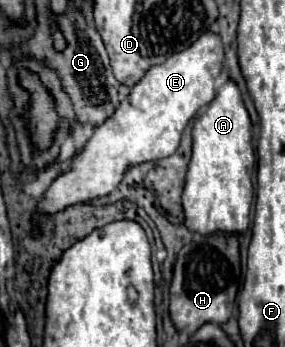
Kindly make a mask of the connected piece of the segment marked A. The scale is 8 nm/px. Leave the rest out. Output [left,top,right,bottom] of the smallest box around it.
[182,79,256,235]

